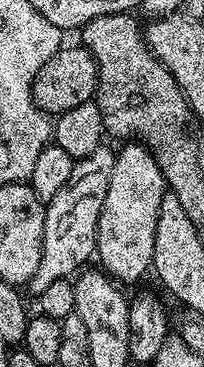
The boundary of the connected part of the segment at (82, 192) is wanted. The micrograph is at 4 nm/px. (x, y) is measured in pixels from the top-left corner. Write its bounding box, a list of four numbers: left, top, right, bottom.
[28,146,115,294]

